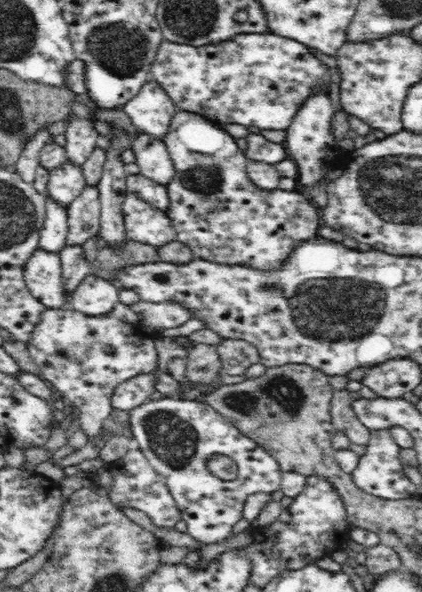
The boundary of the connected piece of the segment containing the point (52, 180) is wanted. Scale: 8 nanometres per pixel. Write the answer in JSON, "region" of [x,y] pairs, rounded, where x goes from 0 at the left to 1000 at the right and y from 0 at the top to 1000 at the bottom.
{"region":[[[159,272],[140,284],[118,289],[114,304],[114,329],[121,338],[161,351],[173,340],[192,329],[201,319],[204,307],[192,280],[175,279]]]}

